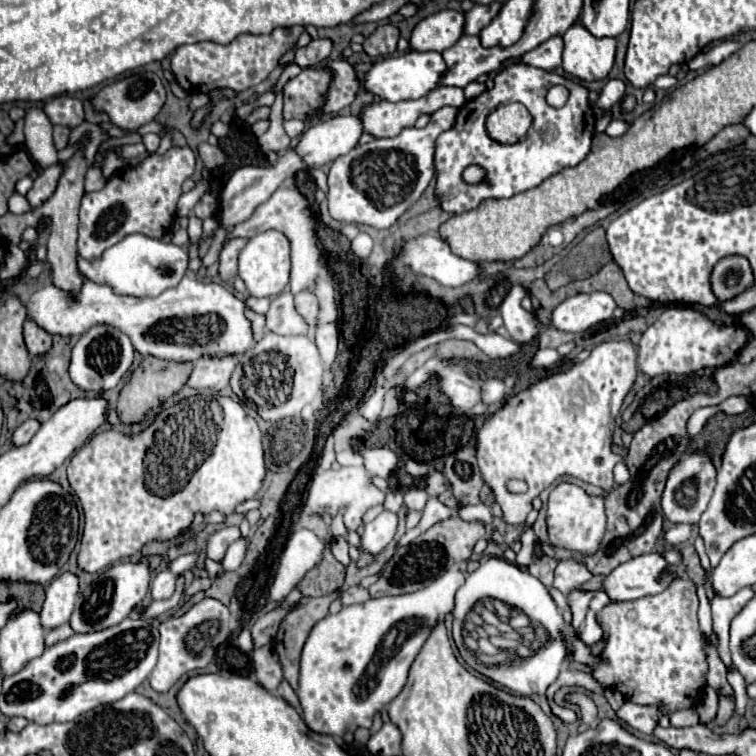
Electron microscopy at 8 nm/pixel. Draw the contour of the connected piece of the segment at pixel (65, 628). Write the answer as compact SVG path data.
M63 623L63 625L59 625L59 627L55 627L55 629L51 629L49 633L47 633L47 637L45 637L45 645L47 647L51 647L53 643L57 643L57 641L63 641L63 639L67 639L67 637L71 637L75 631L71 629L71 625L69 623Z

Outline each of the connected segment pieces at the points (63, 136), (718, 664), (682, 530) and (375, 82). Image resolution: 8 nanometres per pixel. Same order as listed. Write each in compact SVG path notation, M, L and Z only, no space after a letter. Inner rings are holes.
M63 125L53 127L53 141L55 141L57 151L61 151L61 149L65 149L69 145L69 135L71 135L69 127L63 127Z
M707 641L707 663L709 663L709 671L707 671L707 683L717 691L725 691L725 695L733 695L733 689L729 687L725 675L727 675L727 669L723 665L723 661L719 659L719 653L713 651L713 647L709 647L709 641Z
M673 525L671 529L667 529L663 541L665 541L667 547L675 547L675 545L687 541L691 535L693 535L693 527L689 527L689 525Z
M407 51L397 57L387 57L377 61L365 75L365 85L371 93L379 95L381 99L389 99L393 103L405 99L419 99L429 95L433 89L439 87L439 81L445 73L447 65L441 53L435 51Z

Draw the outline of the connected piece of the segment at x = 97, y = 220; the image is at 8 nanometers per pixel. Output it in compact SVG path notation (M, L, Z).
M171 147L167 153L151 153L137 167L127 167L111 175L101 191L85 193L79 209L79 255L83 259L99 259L109 247L119 243L125 235L141 233L151 239L161 239L165 227L175 223L177 201L181 185L195 171L195 151L185 147Z

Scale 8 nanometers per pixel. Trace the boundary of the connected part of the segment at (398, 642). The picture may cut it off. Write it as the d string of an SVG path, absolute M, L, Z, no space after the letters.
M447 571L443 577L435 579L429 587L397 595L397 597L379 597L369 599L367 603L347 605L335 615L323 617L311 629L303 651L301 651L301 673L299 673L299 703L303 709L303 721L307 727L321 735L343 735L357 727L371 727L375 713L379 713L387 703L391 703L409 675L409 667L423 647L433 623L437 623L445 613L453 609L453 597L461 583L465 581L463 571Z

